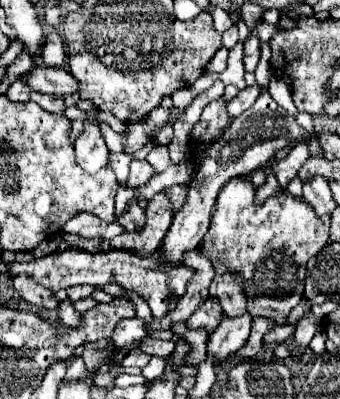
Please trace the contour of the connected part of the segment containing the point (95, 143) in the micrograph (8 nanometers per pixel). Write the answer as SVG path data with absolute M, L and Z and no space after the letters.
M84 123L84 131L76 137L76 161L84 171L100 171L108 163L108 149L96 125Z

